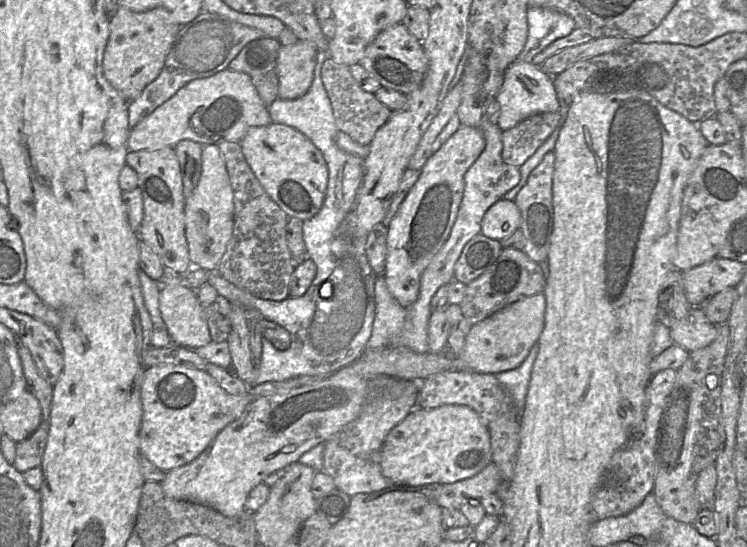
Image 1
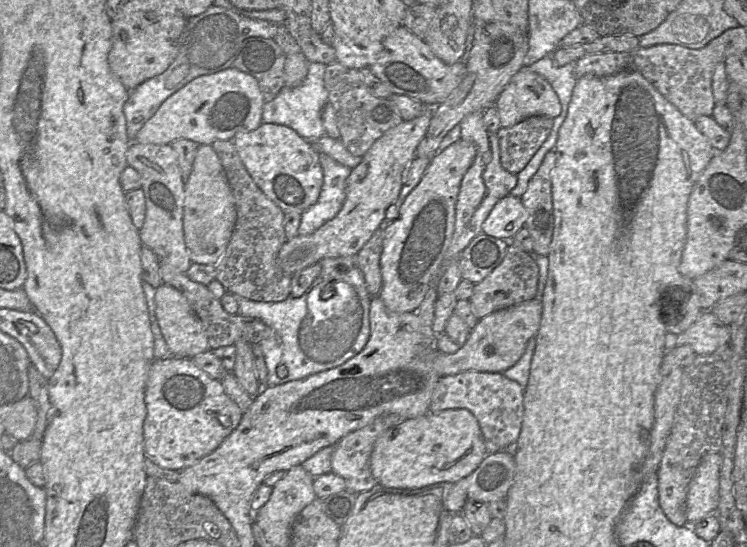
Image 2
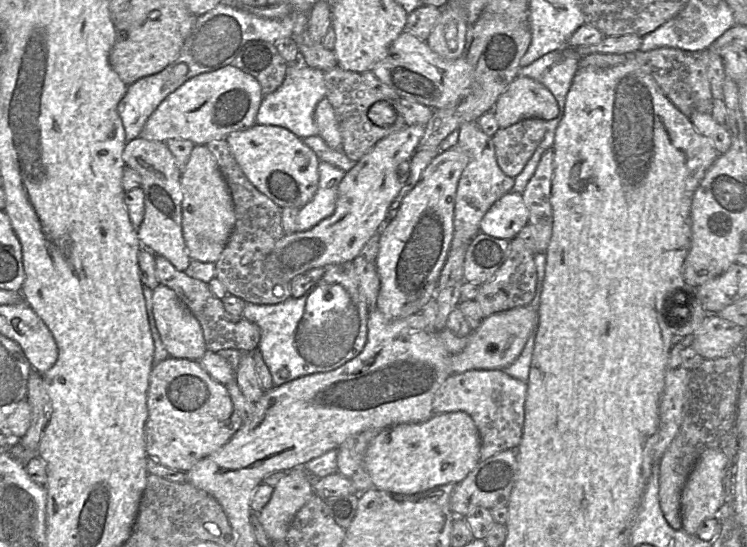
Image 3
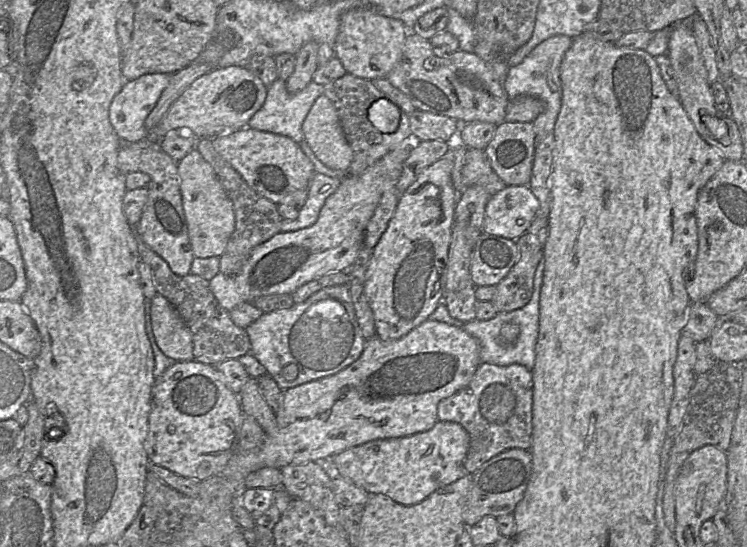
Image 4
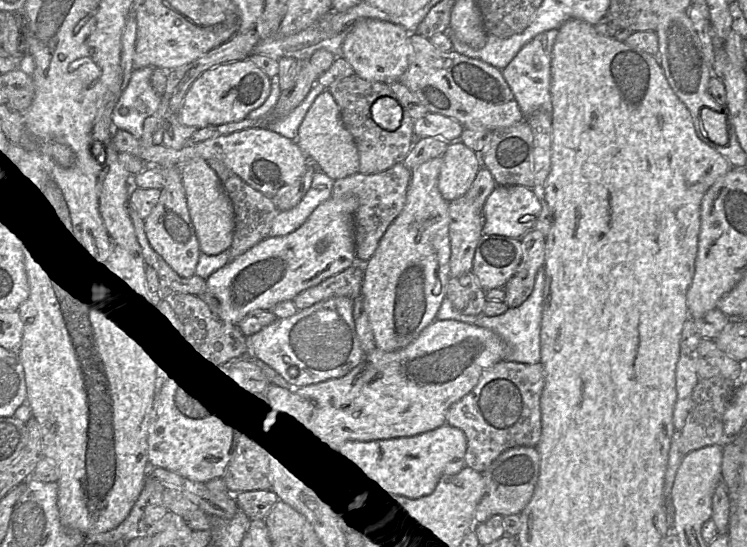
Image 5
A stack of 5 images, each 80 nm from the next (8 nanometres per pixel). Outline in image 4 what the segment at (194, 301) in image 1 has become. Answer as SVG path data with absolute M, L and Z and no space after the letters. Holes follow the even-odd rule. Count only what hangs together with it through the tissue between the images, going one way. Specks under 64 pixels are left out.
M156 293L151 300L151 323L156 343L175 362L193 361L193 339L188 326L166 298Z

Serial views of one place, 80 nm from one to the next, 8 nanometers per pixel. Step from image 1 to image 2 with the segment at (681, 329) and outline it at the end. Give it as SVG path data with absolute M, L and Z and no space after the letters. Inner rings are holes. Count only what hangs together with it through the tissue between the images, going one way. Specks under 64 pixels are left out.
M703 311L698 319L681 335L677 346L689 345L697 355L708 355L729 345L730 326L710 311Z

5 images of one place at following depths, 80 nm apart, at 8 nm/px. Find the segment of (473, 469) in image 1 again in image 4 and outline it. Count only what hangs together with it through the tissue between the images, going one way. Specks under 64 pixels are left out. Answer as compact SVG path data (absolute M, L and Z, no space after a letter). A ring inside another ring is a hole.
M437 421L428 431L379 439L343 450L331 461L333 474L351 481L370 495L384 494L401 505L414 505L435 490L462 478L470 444L467 431L456 422Z

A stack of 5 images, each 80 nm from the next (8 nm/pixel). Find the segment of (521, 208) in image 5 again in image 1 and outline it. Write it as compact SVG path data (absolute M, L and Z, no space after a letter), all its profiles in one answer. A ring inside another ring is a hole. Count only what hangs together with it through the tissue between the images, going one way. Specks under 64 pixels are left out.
M500 199L484 214L481 234L501 241L510 237L521 225L521 213L514 200Z

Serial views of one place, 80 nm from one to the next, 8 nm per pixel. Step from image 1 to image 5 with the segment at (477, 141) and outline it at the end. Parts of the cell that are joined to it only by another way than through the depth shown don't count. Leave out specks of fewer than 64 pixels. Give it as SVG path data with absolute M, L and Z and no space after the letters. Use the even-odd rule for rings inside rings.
M442 157L430 159L411 170L411 179L407 189L406 202L399 215L388 226L384 235L372 257L364 265L364 277L361 288L362 302L364 310L368 316L369 323L373 332L375 347L386 352L392 352L404 348L412 342L420 332L430 325L435 319L437 311L445 298L447 283L449 280L449 260L450 260L450 240L449 240L449 202L445 200L438 188L438 179L442 167Z

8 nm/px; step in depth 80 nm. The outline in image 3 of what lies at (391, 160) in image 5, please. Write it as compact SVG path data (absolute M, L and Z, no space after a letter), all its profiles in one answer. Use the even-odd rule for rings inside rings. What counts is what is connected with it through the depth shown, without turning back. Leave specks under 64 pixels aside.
M337 66L324 73L324 82L326 97L334 109L341 133L341 150L350 160L358 162L377 142L407 126L401 111L396 112L395 122L388 127L379 127L368 118L370 106L383 98L365 83L362 74Z

